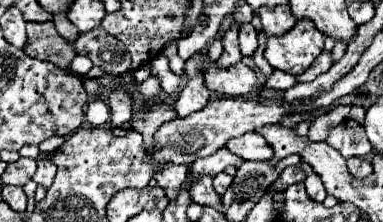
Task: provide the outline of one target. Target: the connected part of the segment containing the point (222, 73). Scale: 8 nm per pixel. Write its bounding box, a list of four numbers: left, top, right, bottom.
[204,62,258,98]

